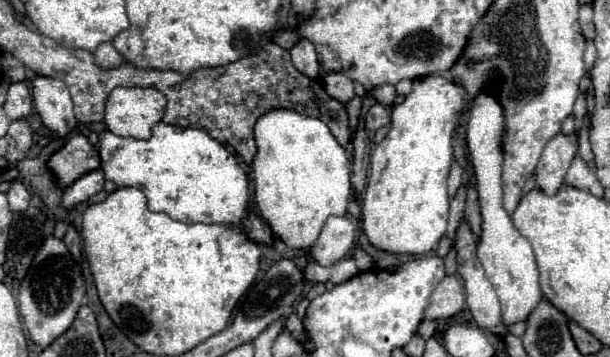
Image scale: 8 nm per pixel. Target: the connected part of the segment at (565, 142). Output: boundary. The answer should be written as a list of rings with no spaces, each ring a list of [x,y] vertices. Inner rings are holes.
[[[575,132],[557,134],[555,138],[551,138],[535,168],[537,188],[541,188],[545,194],[555,194],[563,184],[563,176],[577,154],[579,154],[579,138]]]

